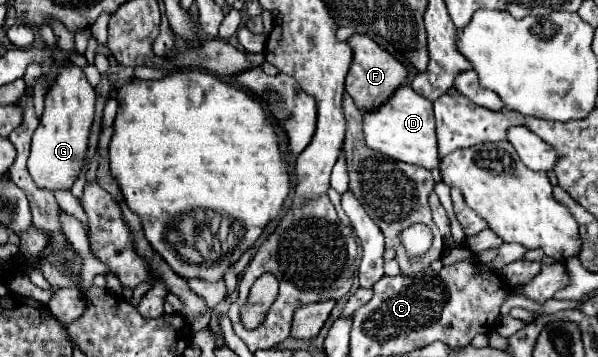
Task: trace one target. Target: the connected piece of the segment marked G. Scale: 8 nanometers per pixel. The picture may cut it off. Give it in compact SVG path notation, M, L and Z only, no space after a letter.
M60 66L56 82L46 94L46 108L40 126L32 138L32 152L28 158L28 172L42 190L70 190L86 164L88 138L94 124L96 90L86 80L82 68Z

